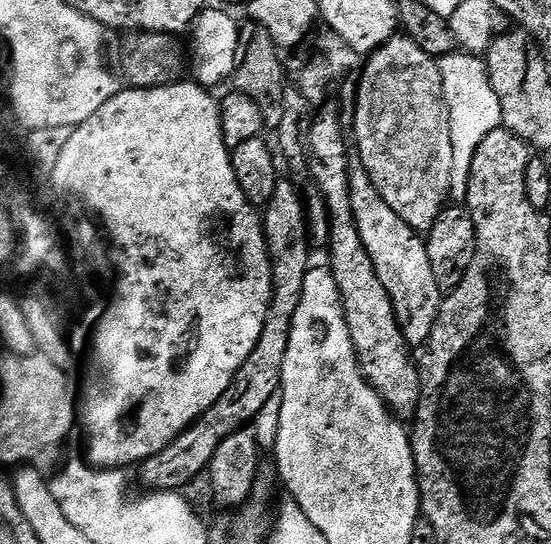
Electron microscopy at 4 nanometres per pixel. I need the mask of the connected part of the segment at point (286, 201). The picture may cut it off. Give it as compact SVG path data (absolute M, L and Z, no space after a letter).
M284 179L277 180L274 195L270 203L263 206L264 238L268 244L268 254L272 264L272 302L266 315L266 323L262 327L262 335L250 351L246 363L234 375L230 387L189 429L175 437L158 455L141 461L138 466L140 481L145 490L170 493L184 491L184 488L203 474L208 468L210 459L214 459L214 451L224 439L237 433L239 429L251 426L256 416L270 403L270 397L280 391L282 363L286 359L286 347L290 343L290 331L294 311L298 311L298 303L302 299L302 283L306 283L306 275L310 268L308 262L308 221L304 217L304 198L299 188L295 189Z

